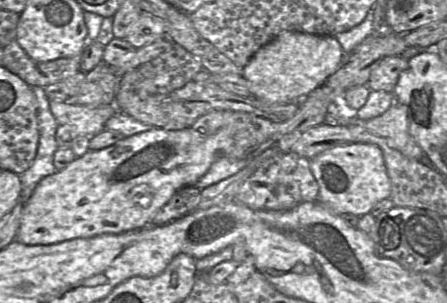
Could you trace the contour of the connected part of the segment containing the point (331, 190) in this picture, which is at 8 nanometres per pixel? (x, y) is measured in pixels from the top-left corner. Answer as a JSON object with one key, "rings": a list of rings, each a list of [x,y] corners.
{"rings":[[[350,143],[310,159],[310,169],[319,186],[318,201],[333,212],[361,217],[376,203],[391,196],[391,182],[382,150],[373,144]]]}

